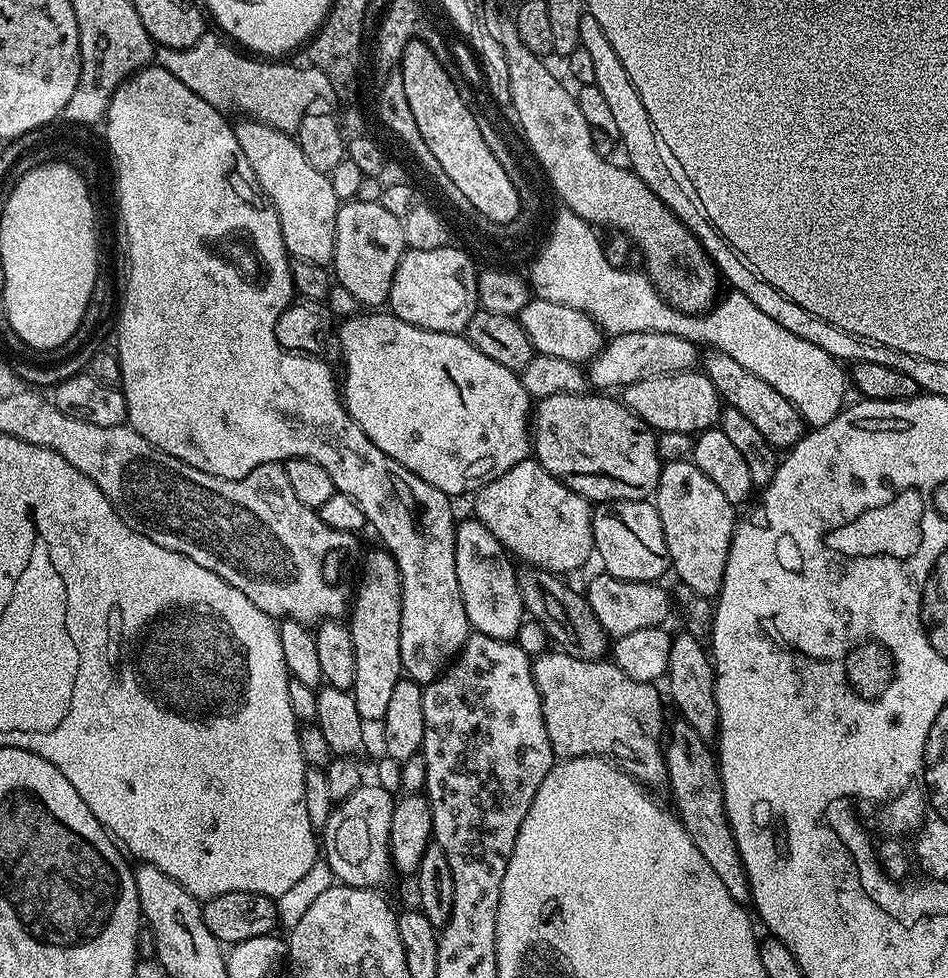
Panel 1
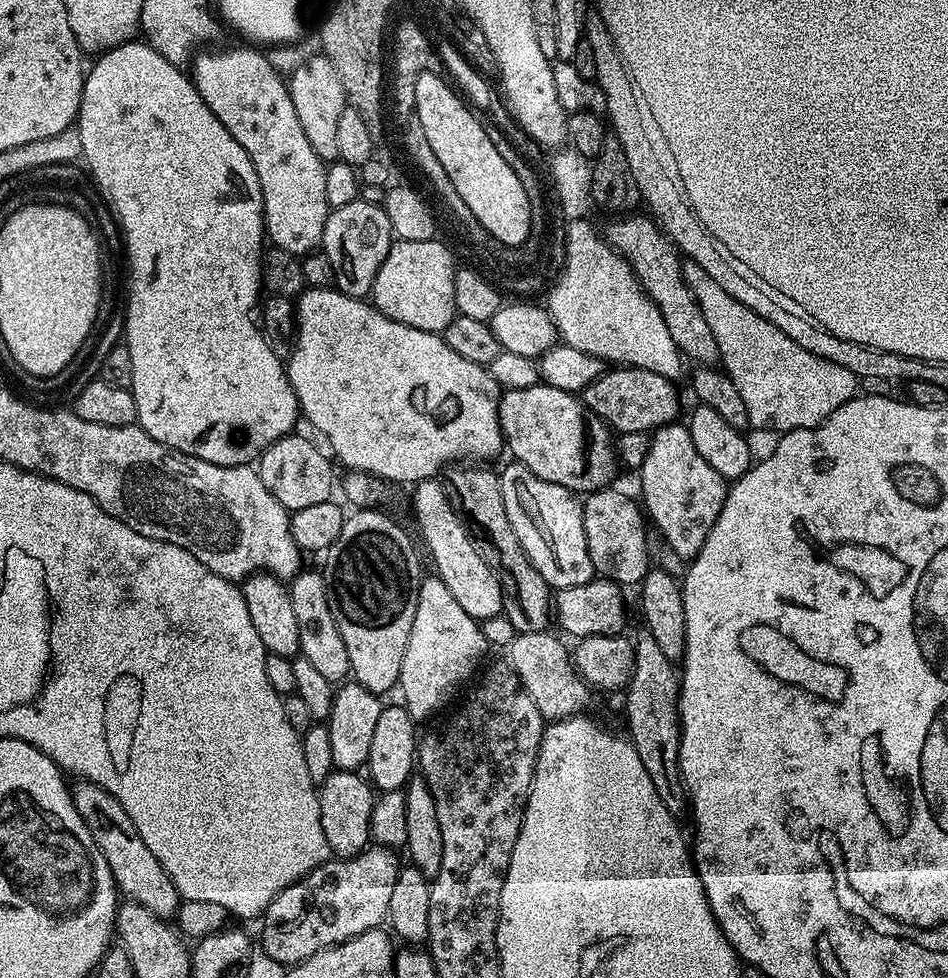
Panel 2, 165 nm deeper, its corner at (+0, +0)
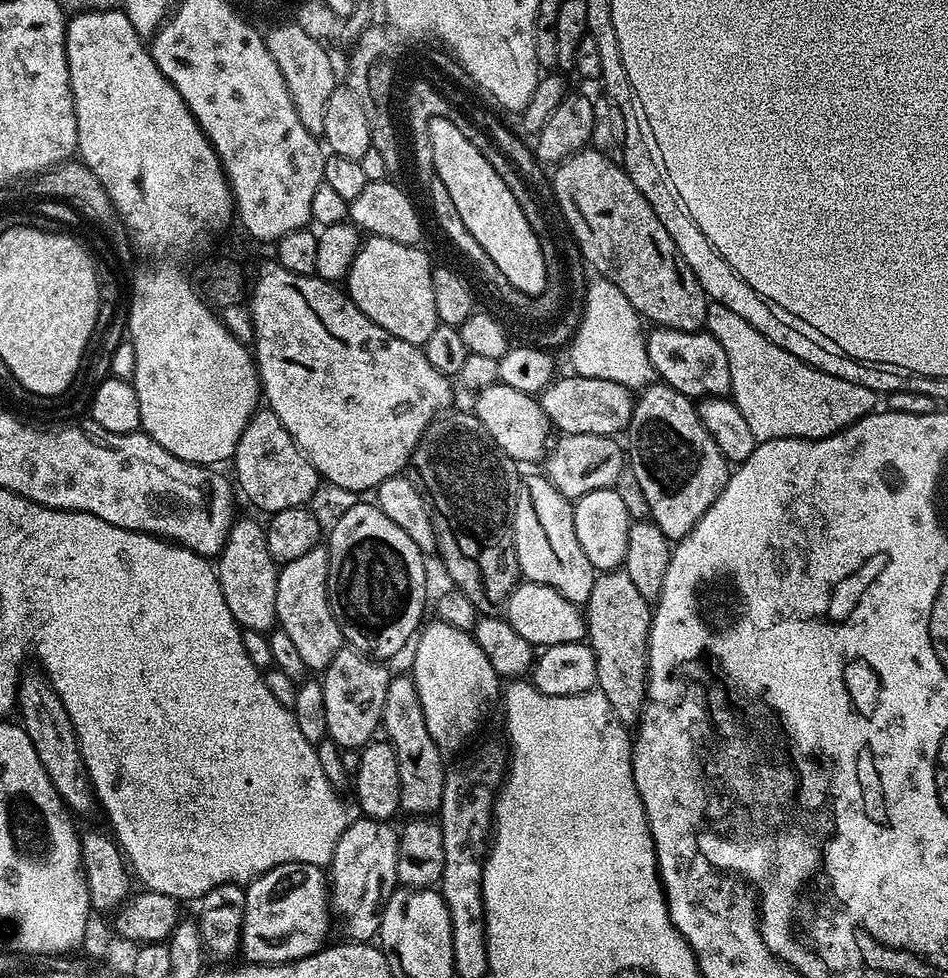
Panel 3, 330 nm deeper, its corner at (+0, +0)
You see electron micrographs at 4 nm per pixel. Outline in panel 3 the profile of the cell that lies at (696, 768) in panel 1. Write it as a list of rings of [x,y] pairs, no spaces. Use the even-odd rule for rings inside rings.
[[[623,570],[599,573],[586,605],[586,642],[594,650],[598,662],[598,692],[607,698],[611,712],[626,726],[639,725],[648,695],[648,631],[652,625],[652,609],[653,605],[646,598],[642,598],[634,582],[630,582],[630,574]]]

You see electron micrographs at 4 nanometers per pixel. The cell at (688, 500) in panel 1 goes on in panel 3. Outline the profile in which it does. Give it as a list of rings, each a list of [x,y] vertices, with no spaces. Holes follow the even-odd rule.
[[[653,382],[635,397],[633,414],[626,429],[626,460],[634,478],[638,478],[642,486],[642,494],[646,494],[648,514],[653,524],[666,534],[670,542],[680,540],[694,530],[694,526],[714,506],[718,494],[726,486],[730,475],[730,462],[718,448],[718,442],[710,436],[710,430],[702,426],[702,418],[698,418],[698,410],[693,397],[674,390],[669,384]]]

